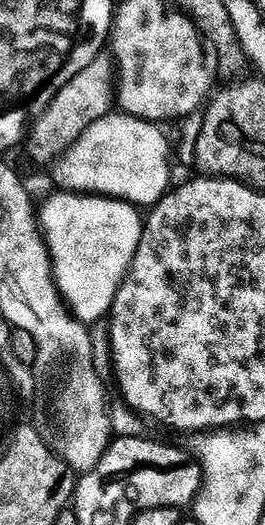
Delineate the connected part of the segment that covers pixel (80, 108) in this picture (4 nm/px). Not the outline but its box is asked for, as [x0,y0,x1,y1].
[27,55,115,166]

